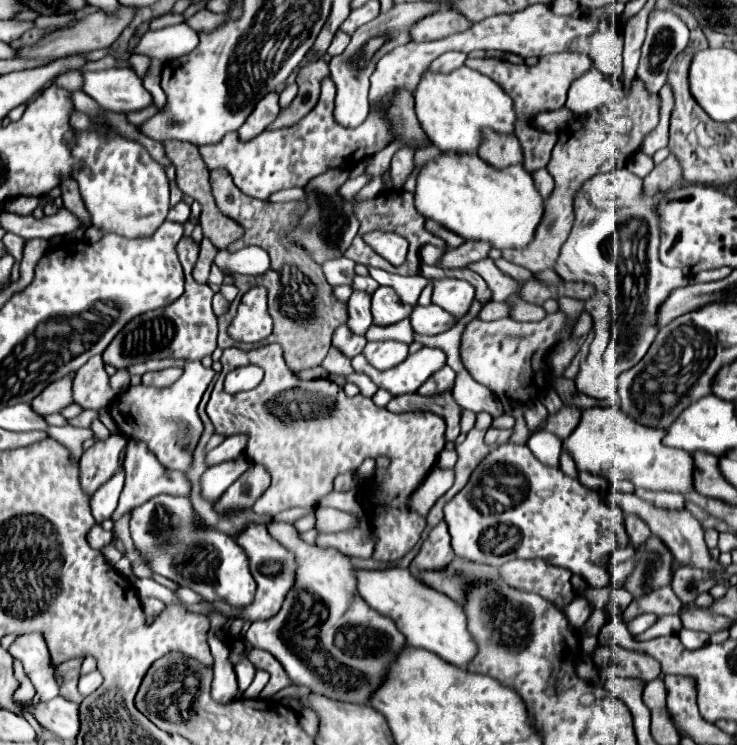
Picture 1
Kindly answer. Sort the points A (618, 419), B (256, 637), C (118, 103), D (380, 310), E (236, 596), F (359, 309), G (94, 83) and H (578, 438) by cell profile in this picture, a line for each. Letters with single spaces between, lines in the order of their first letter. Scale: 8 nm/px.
A H
B
C G
D
E
F

